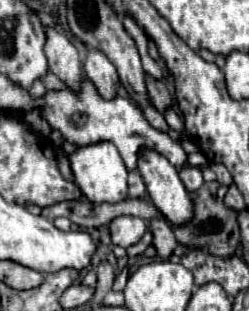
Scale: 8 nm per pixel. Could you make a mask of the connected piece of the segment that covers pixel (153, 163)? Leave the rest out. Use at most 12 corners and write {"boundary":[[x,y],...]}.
{"boundary":[[146,150],[138,170],[148,196],[170,224],[194,218],[178,170]]}

